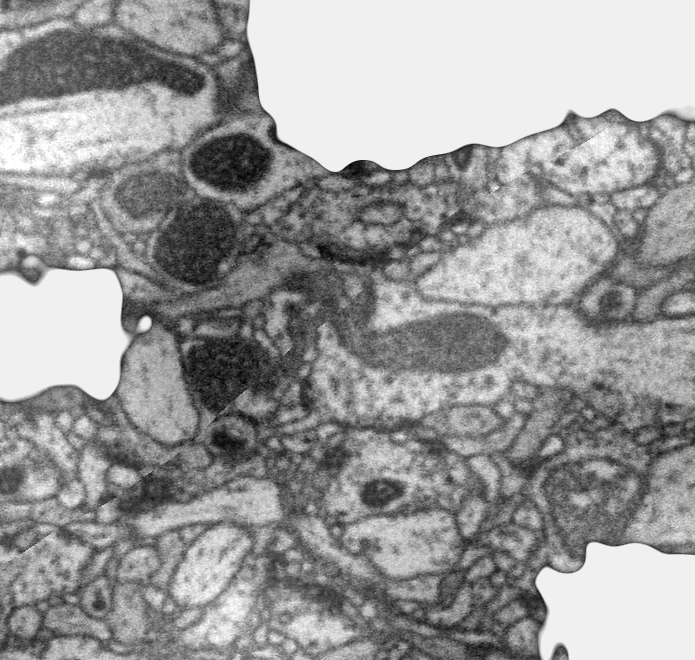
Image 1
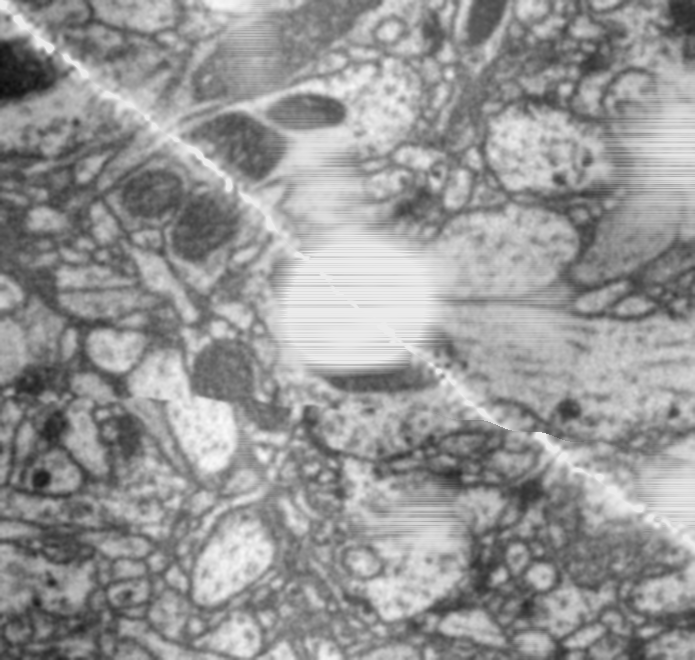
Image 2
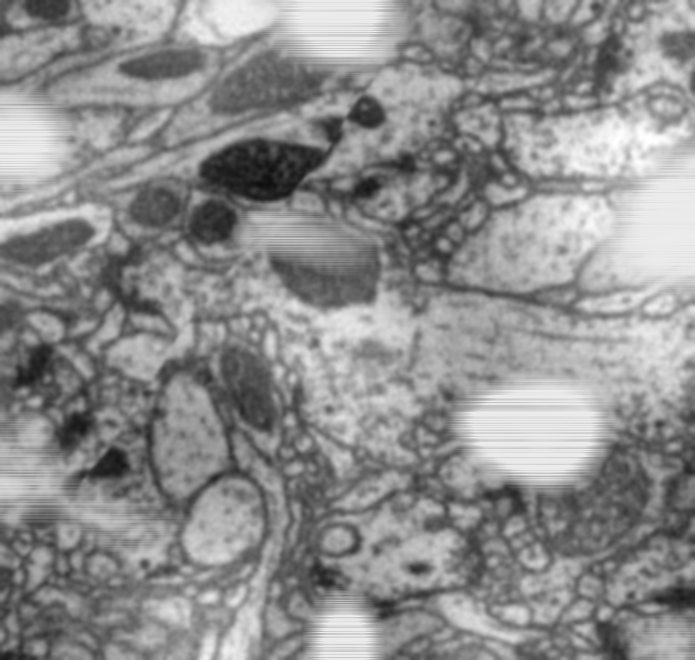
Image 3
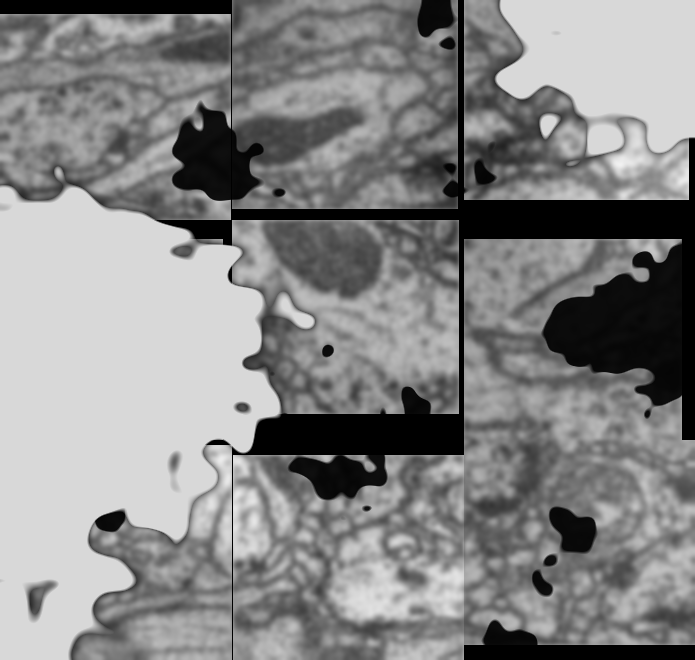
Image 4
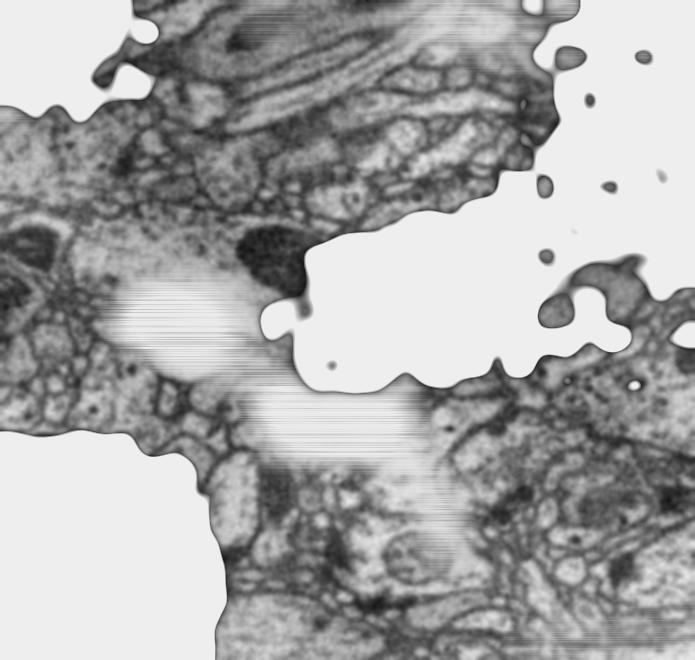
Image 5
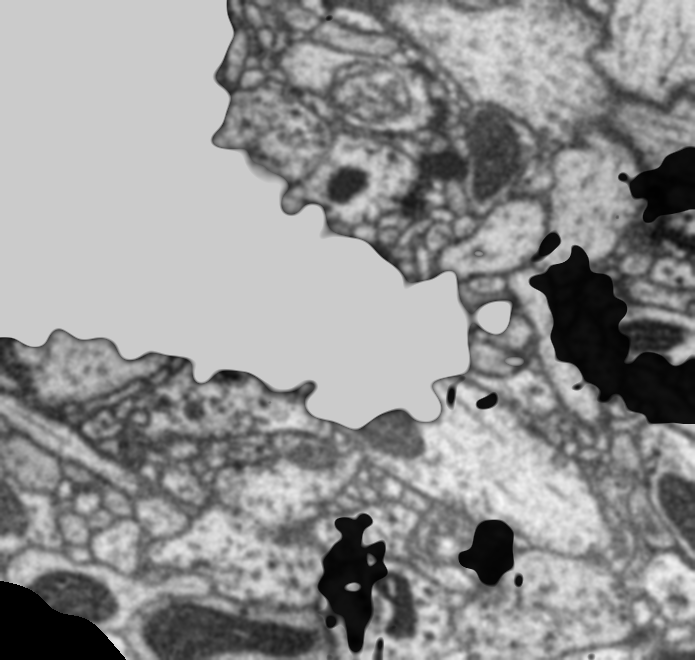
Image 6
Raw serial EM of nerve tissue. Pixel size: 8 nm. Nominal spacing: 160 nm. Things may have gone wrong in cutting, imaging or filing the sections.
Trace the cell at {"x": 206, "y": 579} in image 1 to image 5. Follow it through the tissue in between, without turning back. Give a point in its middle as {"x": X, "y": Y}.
{"x": 229, "y": 515}

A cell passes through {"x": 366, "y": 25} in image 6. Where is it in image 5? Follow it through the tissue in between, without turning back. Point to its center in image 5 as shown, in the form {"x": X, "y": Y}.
{"x": 497, "y": 620}

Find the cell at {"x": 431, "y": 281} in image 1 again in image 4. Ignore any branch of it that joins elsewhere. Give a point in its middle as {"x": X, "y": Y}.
{"x": 505, "y": 264}

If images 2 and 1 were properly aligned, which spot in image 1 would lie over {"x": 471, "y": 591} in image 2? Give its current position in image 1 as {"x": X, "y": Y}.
{"x": 463, "y": 571}

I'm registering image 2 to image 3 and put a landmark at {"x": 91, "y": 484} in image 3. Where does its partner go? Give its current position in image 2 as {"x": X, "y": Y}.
{"x": 108, "y": 504}

